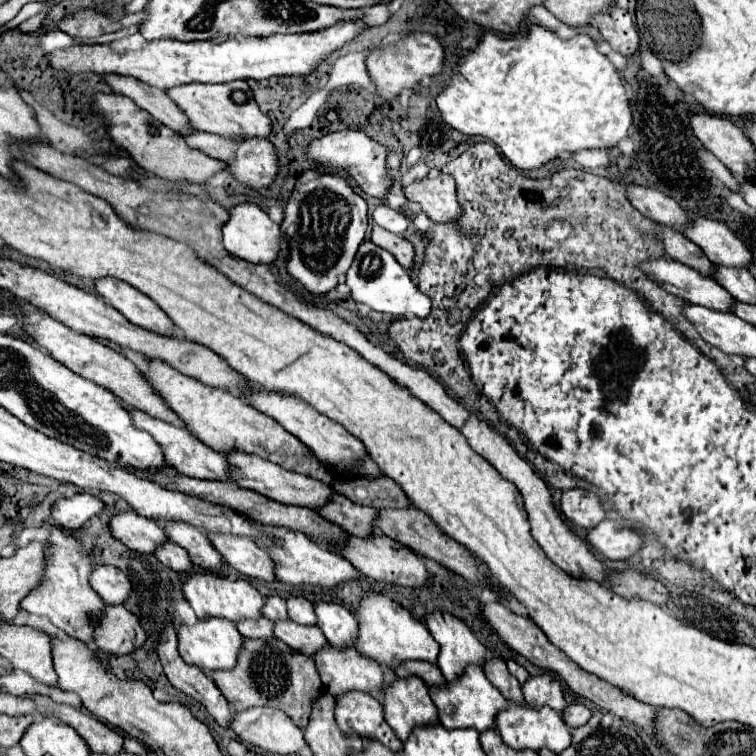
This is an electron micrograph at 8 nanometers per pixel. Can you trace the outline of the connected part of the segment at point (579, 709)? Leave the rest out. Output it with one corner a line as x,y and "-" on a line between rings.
570,704
570,706
566,706
566,710
562,712
562,718
566,720
566,724
568,724
570,728
580,728
580,726
584,726
584,724
592,718
592,712
590,712
590,708
586,708
584,704

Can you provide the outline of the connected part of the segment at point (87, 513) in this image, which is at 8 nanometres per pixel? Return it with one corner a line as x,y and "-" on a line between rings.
78,492
72,498
60,498
58,502
54,502
52,518
64,528
78,530
88,518
98,516
102,510
104,504
100,498
86,492

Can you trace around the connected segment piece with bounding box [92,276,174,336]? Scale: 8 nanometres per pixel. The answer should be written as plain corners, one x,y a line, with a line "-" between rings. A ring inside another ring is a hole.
112,276
92,280
92,286
110,306
114,306
118,312
122,312
136,326
142,326
142,328
158,332
158,334
172,336
174,322
166,316
166,312
162,312
158,308
158,304
154,304
154,300
150,300
146,294
138,292
134,286
118,280
118,278
112,278

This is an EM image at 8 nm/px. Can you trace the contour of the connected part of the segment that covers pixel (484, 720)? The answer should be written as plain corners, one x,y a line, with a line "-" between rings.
470,666
464,674
462,680
448,682
446,688
430,688
430,696
434,704
438,706
440,712
440,724
446,730
456,730
456,728
474,728
480,734
494,730
496,726
496,716
502,708
508,708
510,702
504,700
504,696
488,682
484,676
484,670
478,666

